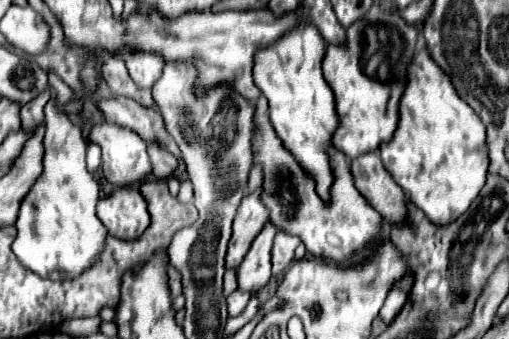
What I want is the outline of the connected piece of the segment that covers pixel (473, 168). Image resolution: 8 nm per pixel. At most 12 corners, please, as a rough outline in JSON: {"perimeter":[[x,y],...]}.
{"perimeter":[[422,49],[380,149],[436,225],[488,173],[486,127]]}

